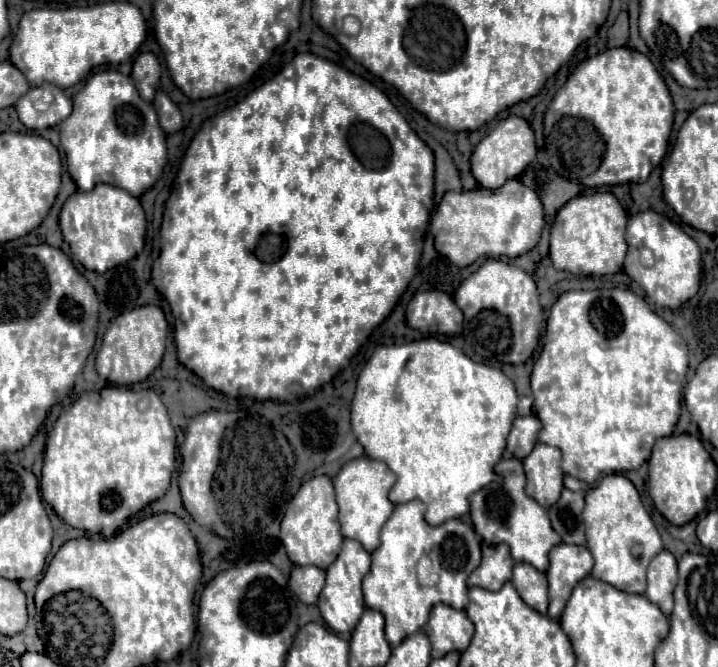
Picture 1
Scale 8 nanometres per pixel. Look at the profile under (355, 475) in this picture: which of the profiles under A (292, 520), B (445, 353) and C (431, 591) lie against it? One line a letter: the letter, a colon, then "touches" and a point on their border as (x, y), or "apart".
A: touches (337, 509)
B: touches (391, 470)
C: touches (382, 527)

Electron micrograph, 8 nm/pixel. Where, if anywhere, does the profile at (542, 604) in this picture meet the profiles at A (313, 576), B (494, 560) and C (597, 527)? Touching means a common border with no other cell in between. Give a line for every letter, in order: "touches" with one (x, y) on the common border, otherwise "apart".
A: apart
B: touches (511, 571)
C: apart

